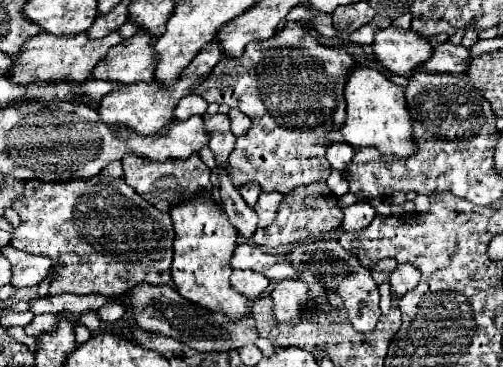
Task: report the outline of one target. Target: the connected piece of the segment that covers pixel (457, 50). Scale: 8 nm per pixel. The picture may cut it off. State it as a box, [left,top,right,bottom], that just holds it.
[421,44,471,74]

